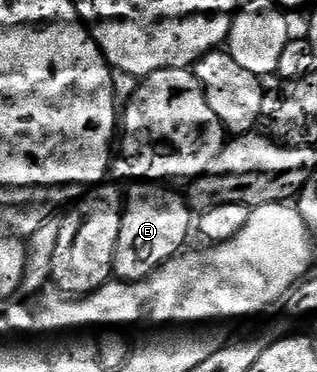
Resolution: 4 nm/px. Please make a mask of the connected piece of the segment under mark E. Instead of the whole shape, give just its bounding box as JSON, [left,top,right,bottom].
[112,179,194,281]

